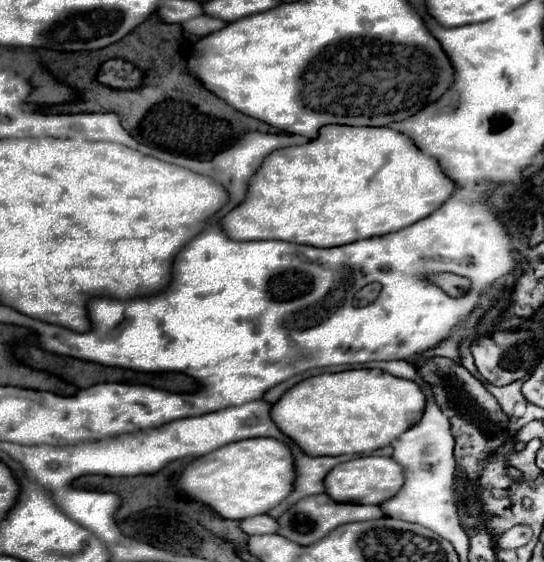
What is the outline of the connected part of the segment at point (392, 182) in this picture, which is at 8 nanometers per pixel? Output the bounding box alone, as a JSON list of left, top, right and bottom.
[223,126,457,248]

